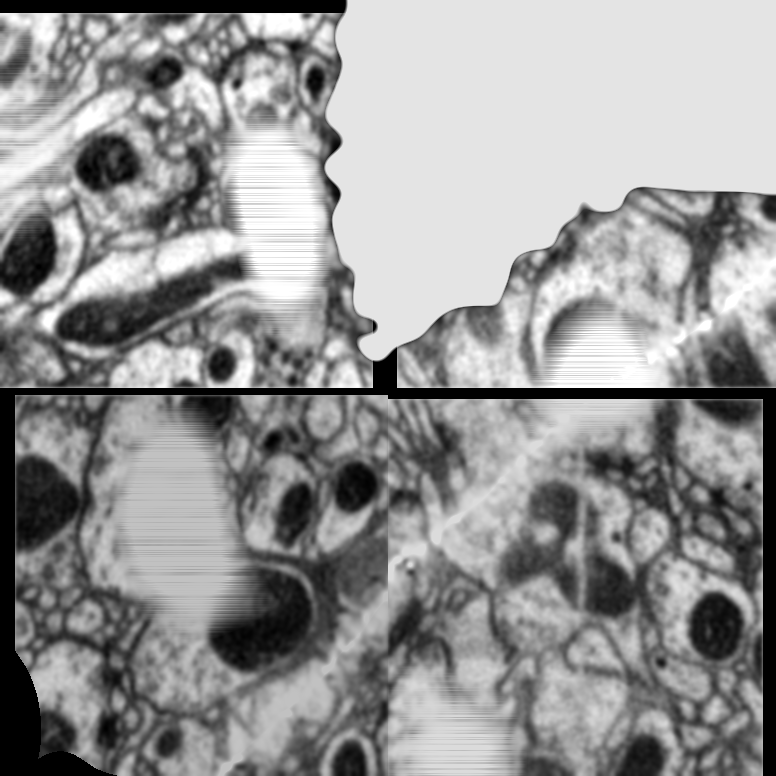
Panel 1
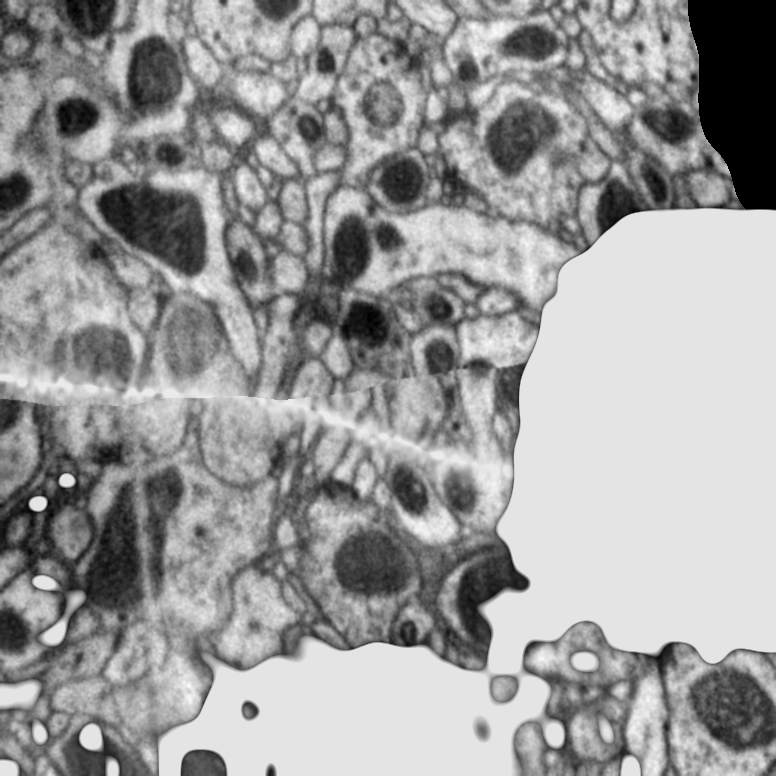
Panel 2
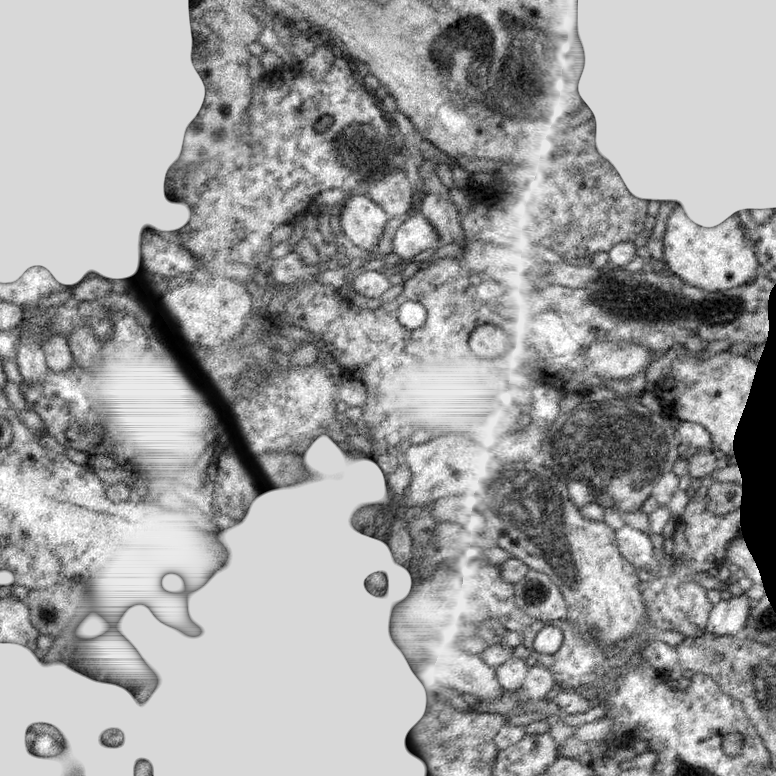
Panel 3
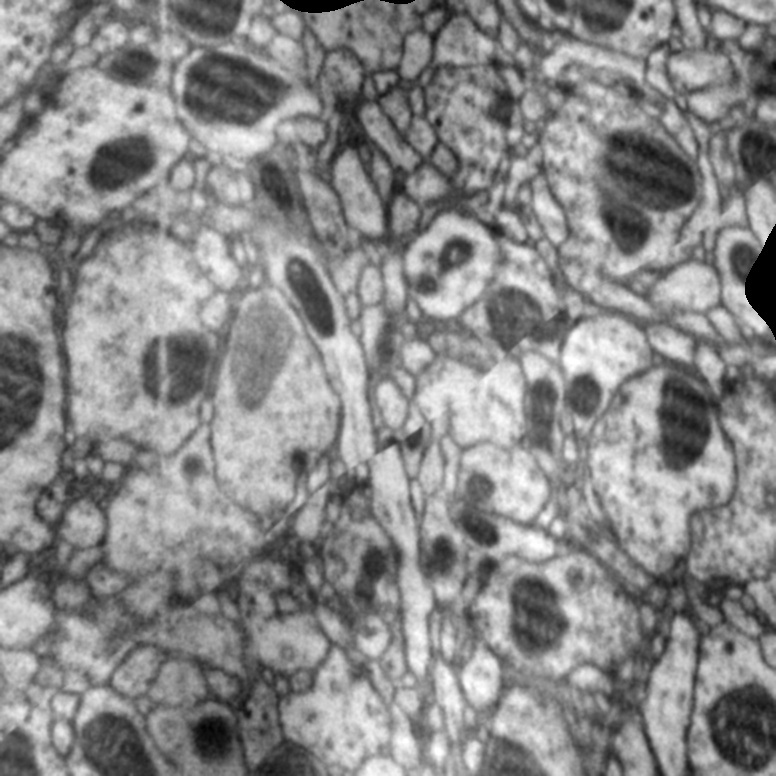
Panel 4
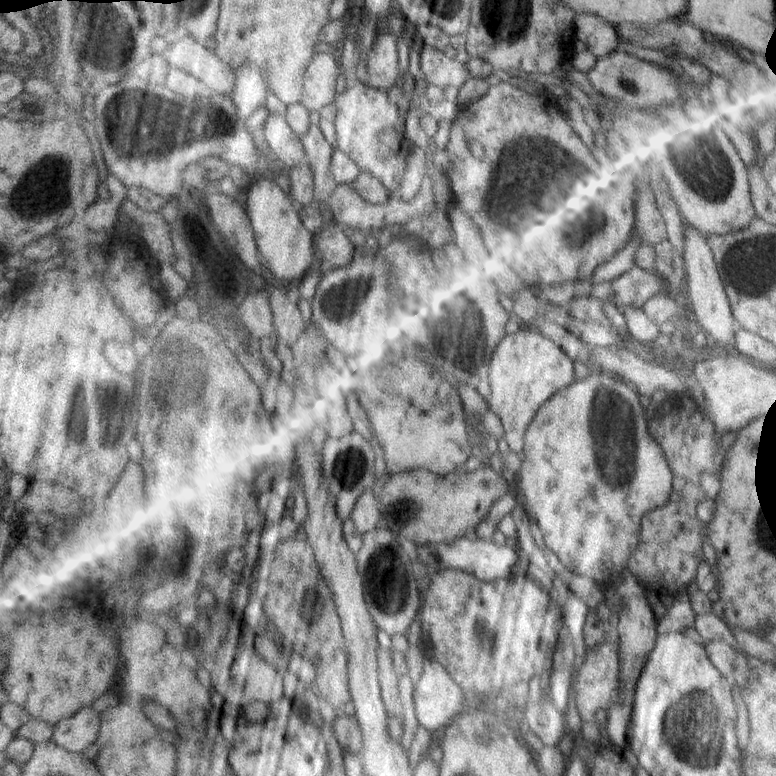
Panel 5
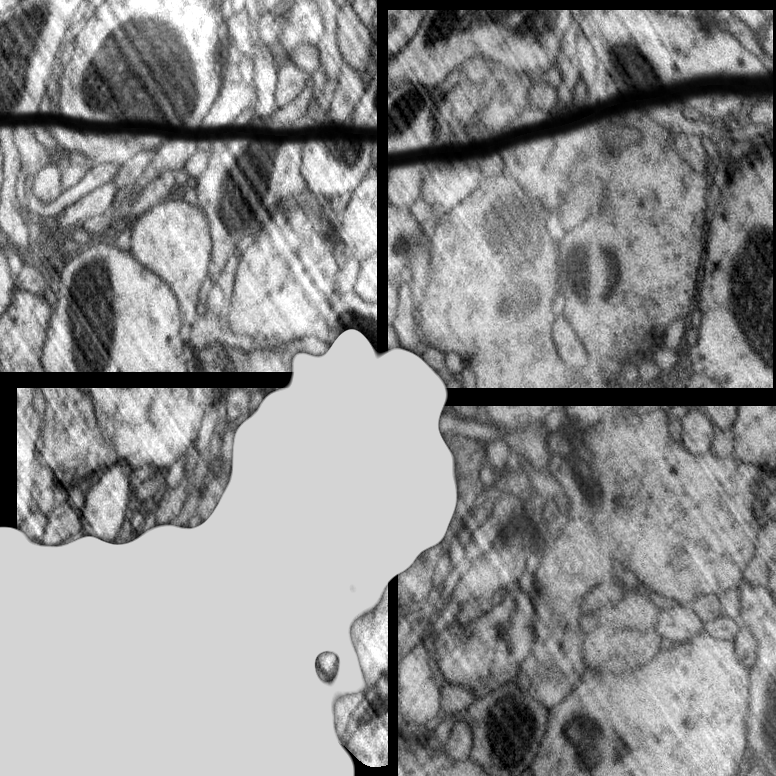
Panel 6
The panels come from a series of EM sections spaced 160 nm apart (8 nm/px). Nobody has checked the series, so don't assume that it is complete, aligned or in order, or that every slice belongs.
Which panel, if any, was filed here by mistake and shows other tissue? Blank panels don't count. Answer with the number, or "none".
3

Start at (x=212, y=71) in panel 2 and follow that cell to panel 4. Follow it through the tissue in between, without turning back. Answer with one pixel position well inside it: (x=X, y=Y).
(x=291, y=53)

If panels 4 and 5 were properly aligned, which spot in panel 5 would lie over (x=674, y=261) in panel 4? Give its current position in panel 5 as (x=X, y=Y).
(x=596, y=273)

